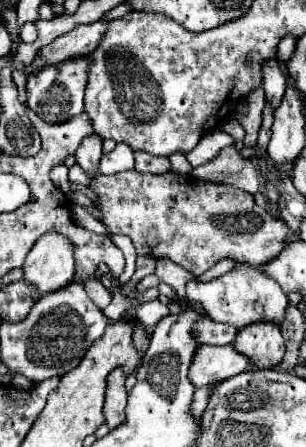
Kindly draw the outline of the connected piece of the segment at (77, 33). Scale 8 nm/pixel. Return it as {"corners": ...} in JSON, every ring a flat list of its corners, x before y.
{"corners":[[99,19,89,25,79,25,73,31,69,31,67,35,57,37,53,43,39,49,39,57,35,57,35,61,25,67,25,73,29,75,31,71,37,71,41,65,47,65,47,63,55,65,55,63,69,59,73,55,93,53,101,45,107,25,109,25,107,19]]}

